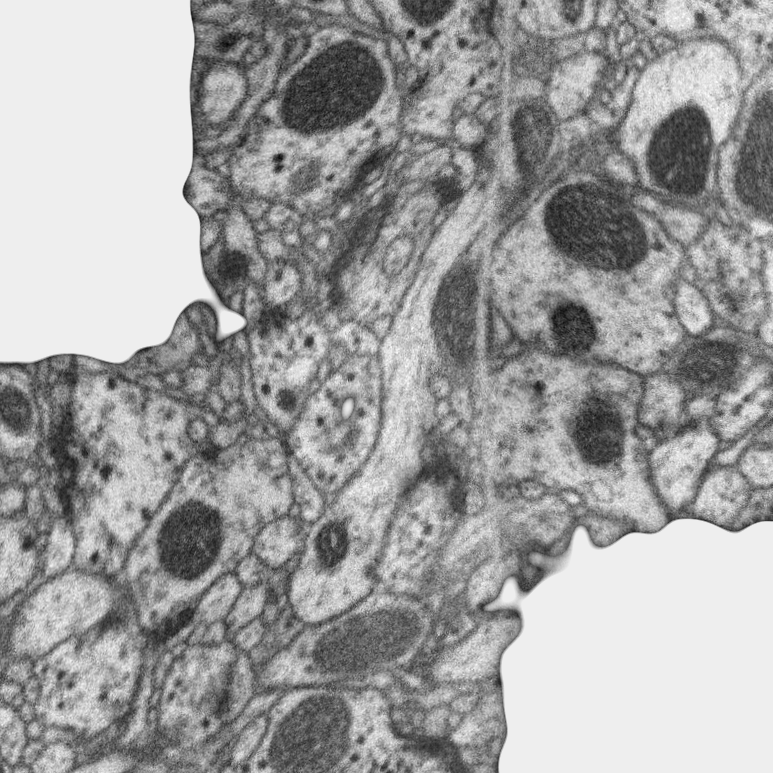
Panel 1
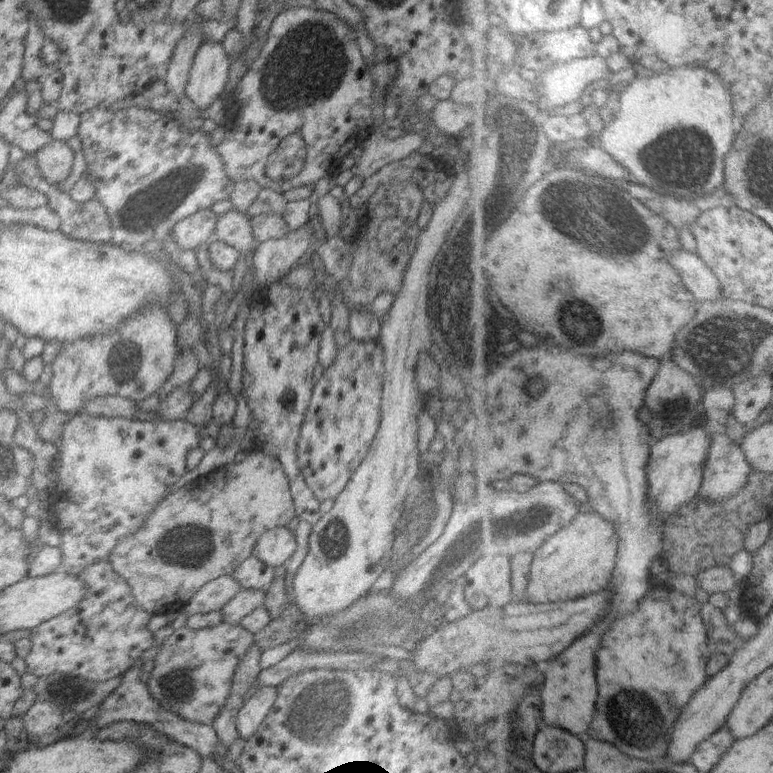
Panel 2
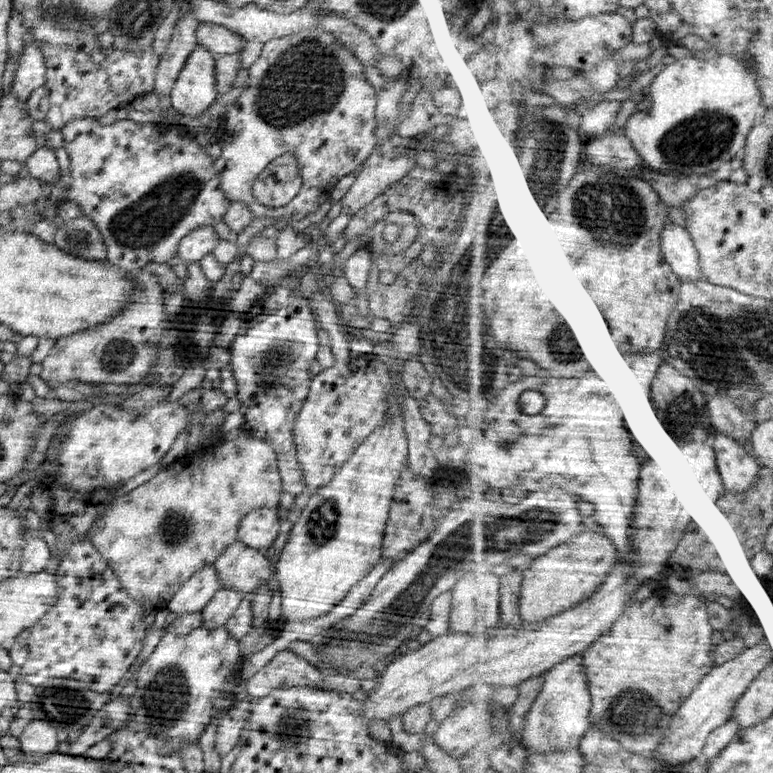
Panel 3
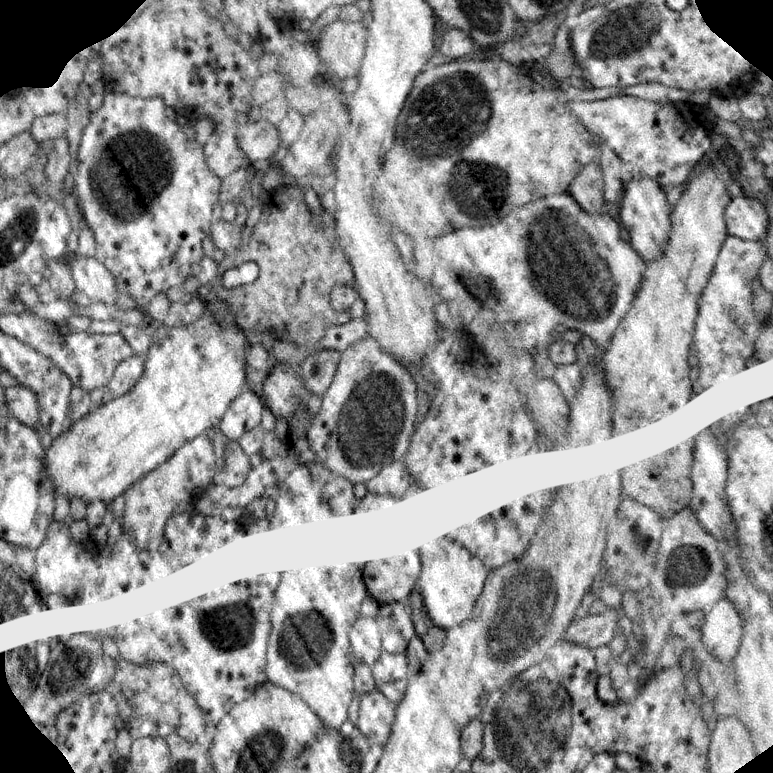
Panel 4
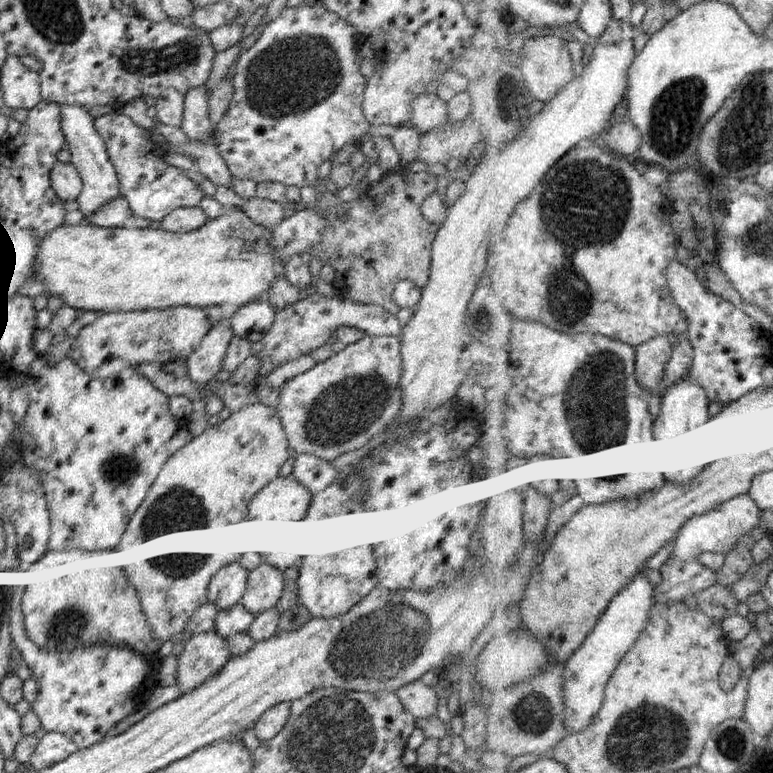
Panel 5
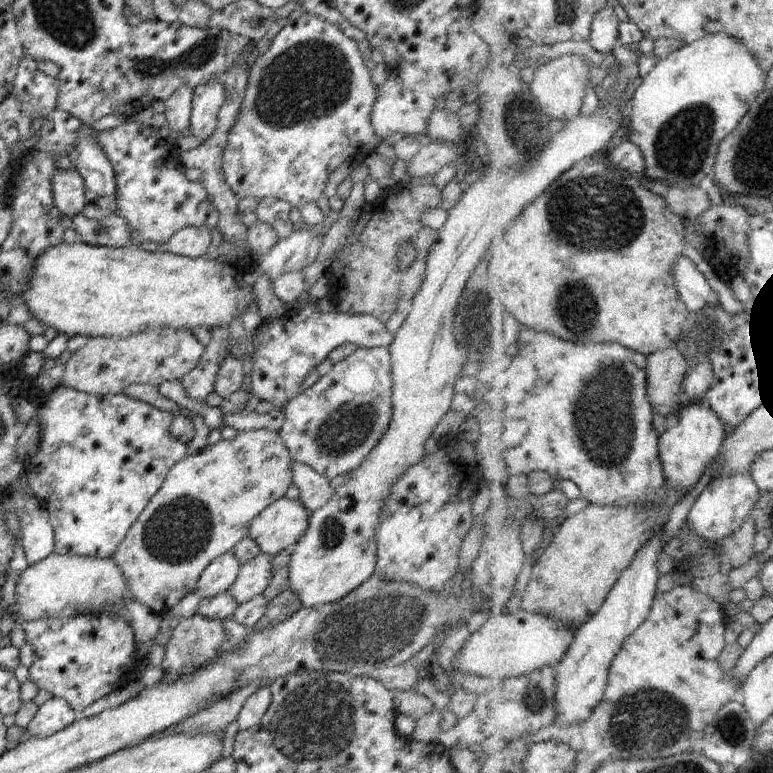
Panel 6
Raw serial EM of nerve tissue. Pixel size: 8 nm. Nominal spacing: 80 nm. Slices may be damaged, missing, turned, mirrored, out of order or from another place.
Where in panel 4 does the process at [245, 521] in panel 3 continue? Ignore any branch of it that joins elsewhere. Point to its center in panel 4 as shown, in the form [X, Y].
[394, 571]

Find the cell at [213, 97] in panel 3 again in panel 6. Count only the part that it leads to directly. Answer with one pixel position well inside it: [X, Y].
[207, 99]

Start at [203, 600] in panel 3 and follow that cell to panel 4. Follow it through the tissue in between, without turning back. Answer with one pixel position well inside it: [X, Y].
[367, 646]

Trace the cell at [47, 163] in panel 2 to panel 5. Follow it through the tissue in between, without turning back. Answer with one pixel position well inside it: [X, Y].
[66, 182]

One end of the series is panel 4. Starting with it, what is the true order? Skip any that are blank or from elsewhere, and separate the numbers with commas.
4, 5, 6, 1, 2, 3

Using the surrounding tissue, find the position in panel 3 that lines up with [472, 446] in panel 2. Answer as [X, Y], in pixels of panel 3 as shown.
[468, 452]

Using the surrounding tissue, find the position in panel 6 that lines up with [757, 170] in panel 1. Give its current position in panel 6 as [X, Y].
[761, 156]

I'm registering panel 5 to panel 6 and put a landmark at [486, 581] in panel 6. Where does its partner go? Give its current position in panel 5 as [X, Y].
[488, 587]

